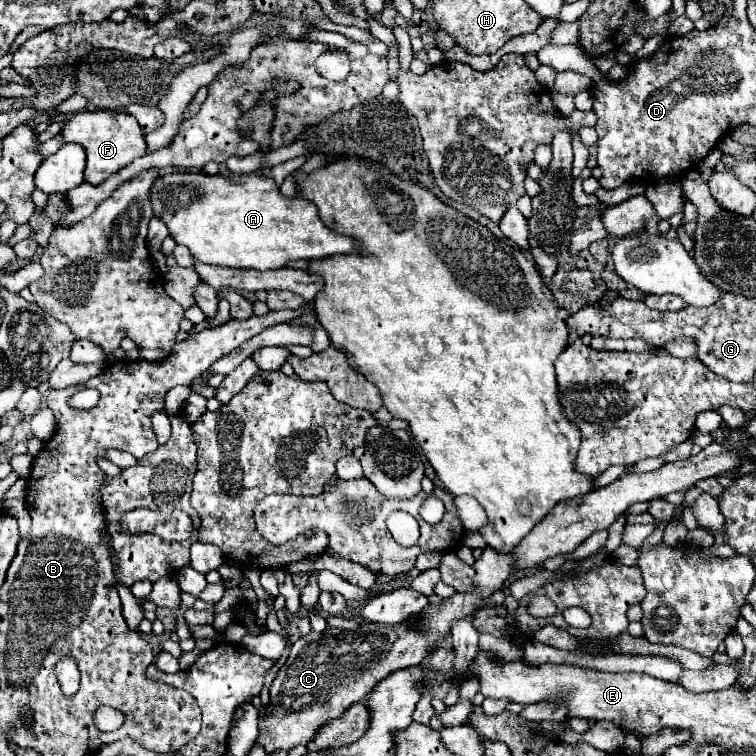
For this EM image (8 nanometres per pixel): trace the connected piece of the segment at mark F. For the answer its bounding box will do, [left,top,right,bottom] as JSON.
[63,110,145,186]

